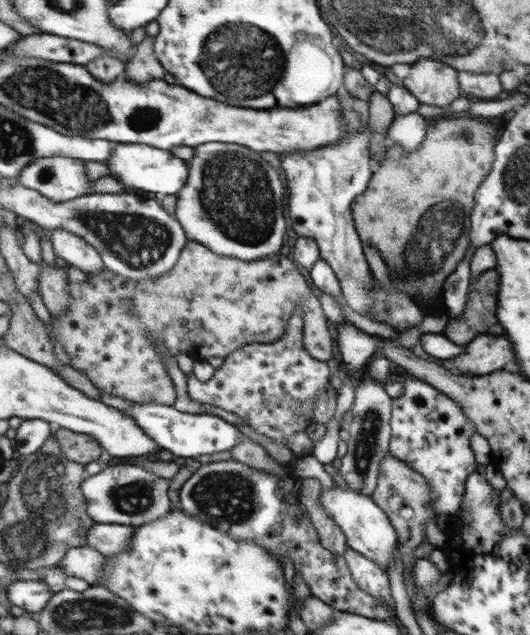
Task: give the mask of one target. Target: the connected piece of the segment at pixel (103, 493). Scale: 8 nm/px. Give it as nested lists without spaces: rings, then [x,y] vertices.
[[[109,464],[100,473],[86,478],[82,489],[90,501],[90,515],[97,523],[142,526],[174,509],[168,497],[169,480],[153,475],[138,465]]]

